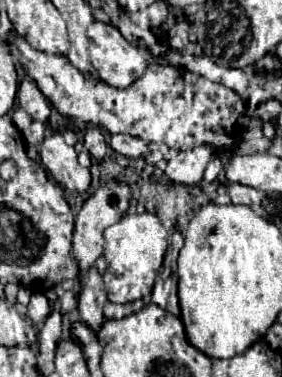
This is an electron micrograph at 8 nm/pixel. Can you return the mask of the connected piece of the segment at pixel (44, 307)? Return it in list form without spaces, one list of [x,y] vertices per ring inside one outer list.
[[[33,294],[27,310],[29,310],[29,318],[31,318],[33,322],[41,322],[41,320],[45,320],[45,318],[49,316],[49,312],[51,312],[49,300],[47,300],[43,294]]]

